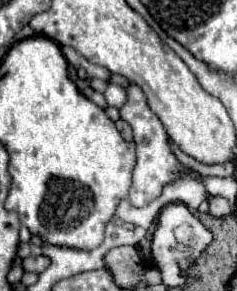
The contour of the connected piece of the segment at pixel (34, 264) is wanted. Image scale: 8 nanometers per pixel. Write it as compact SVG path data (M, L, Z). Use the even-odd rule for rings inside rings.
M28 256L22 260L22 266L26 272L44 272L50 266L50 258L46 256Z

